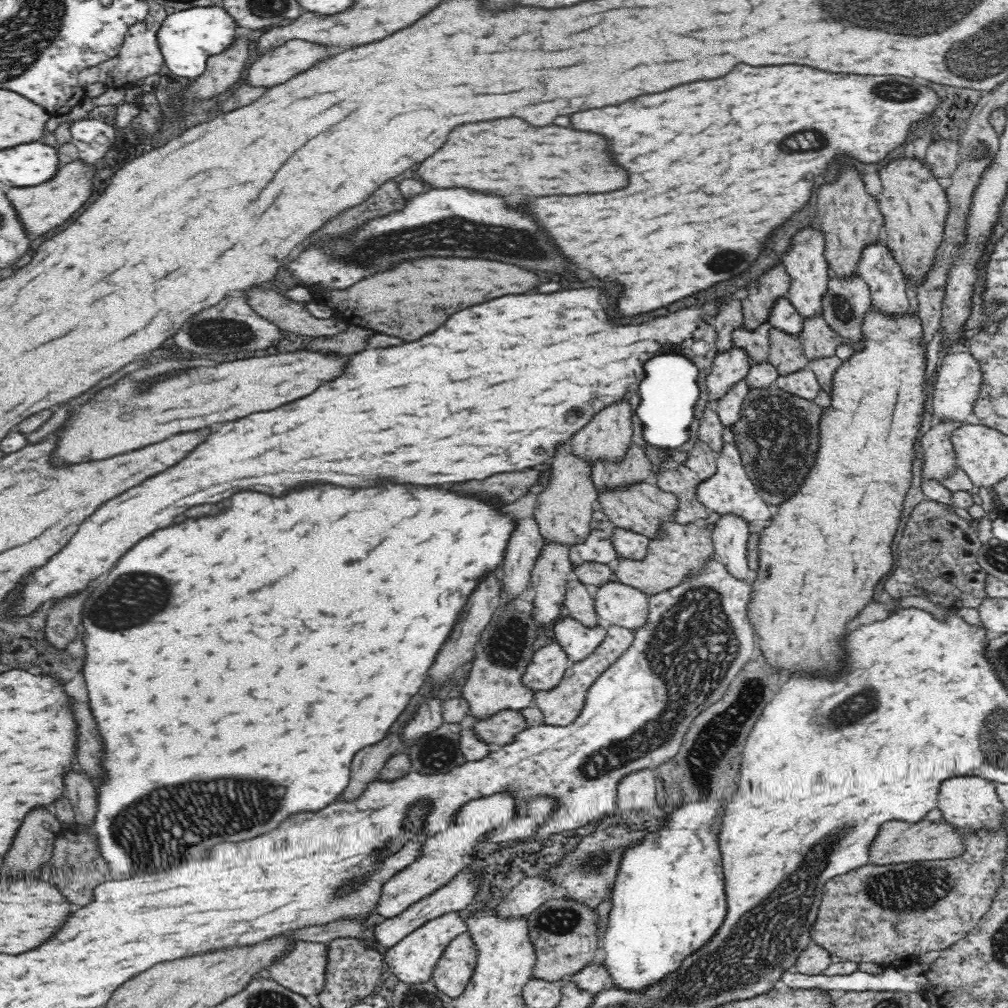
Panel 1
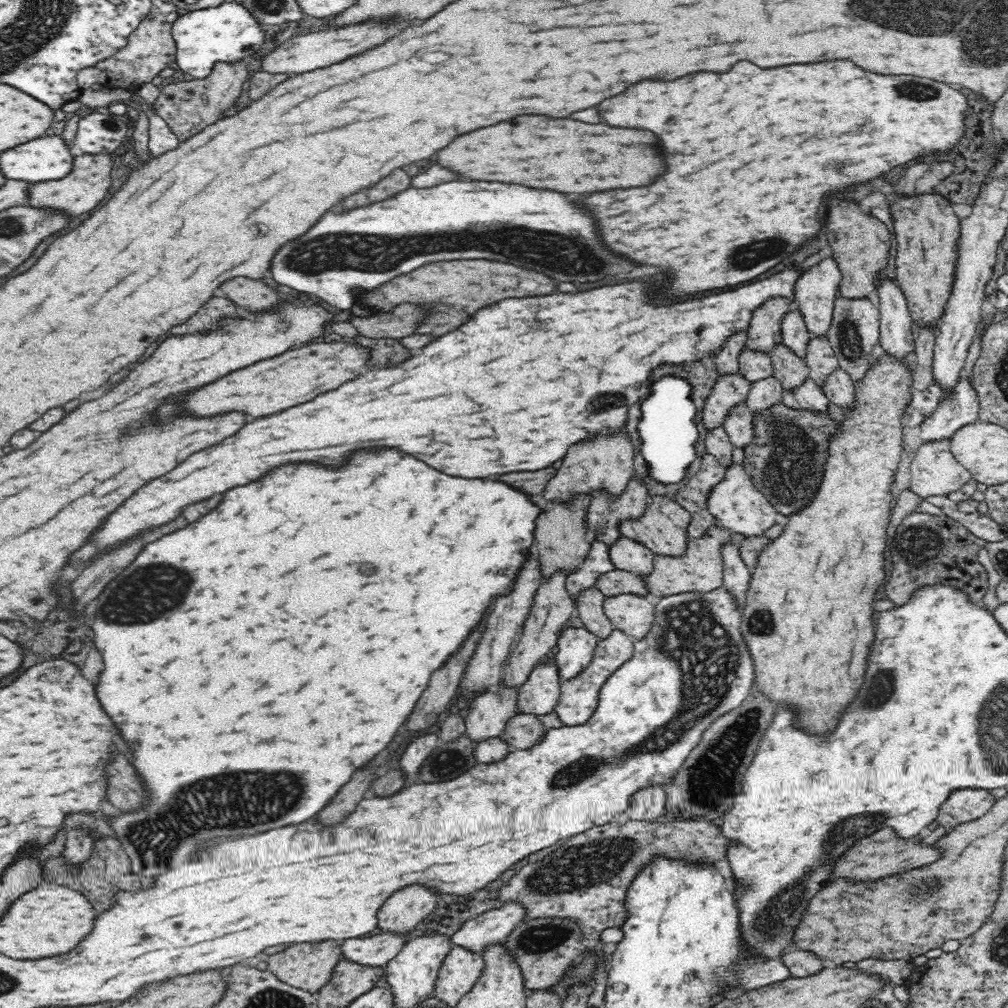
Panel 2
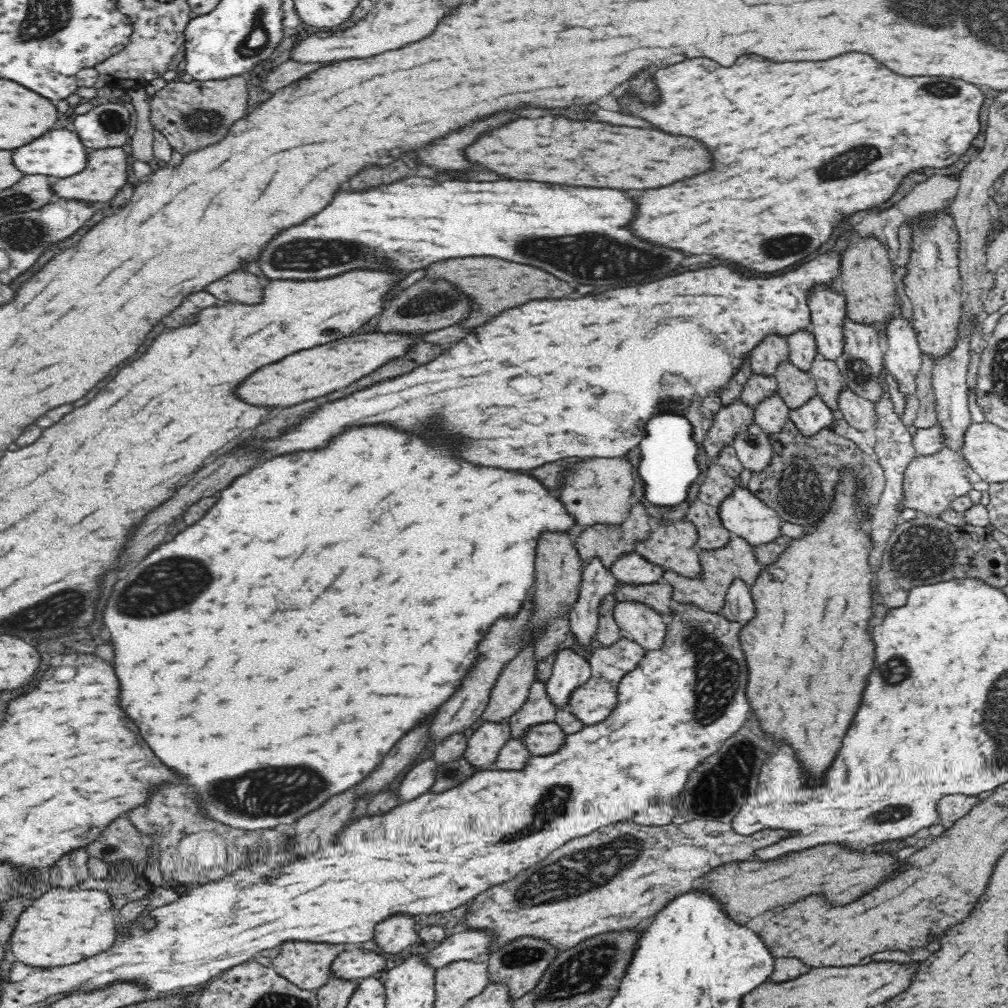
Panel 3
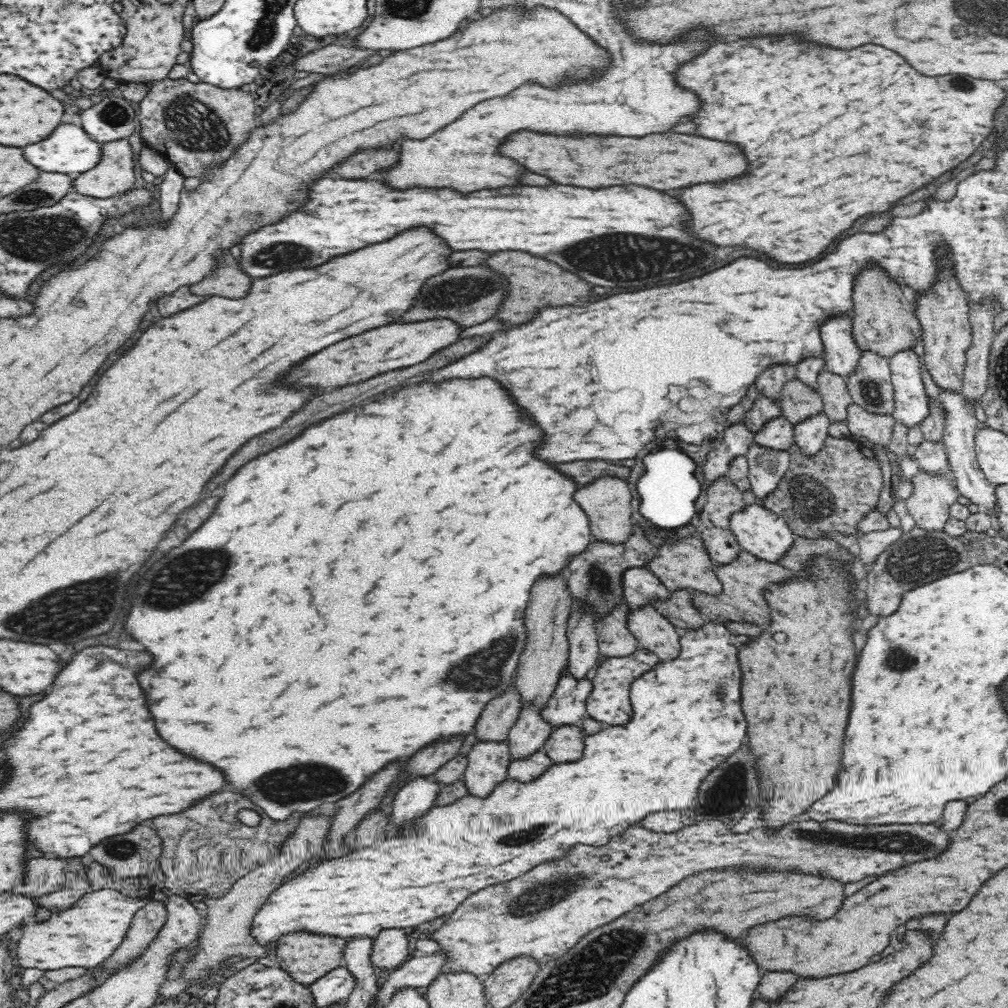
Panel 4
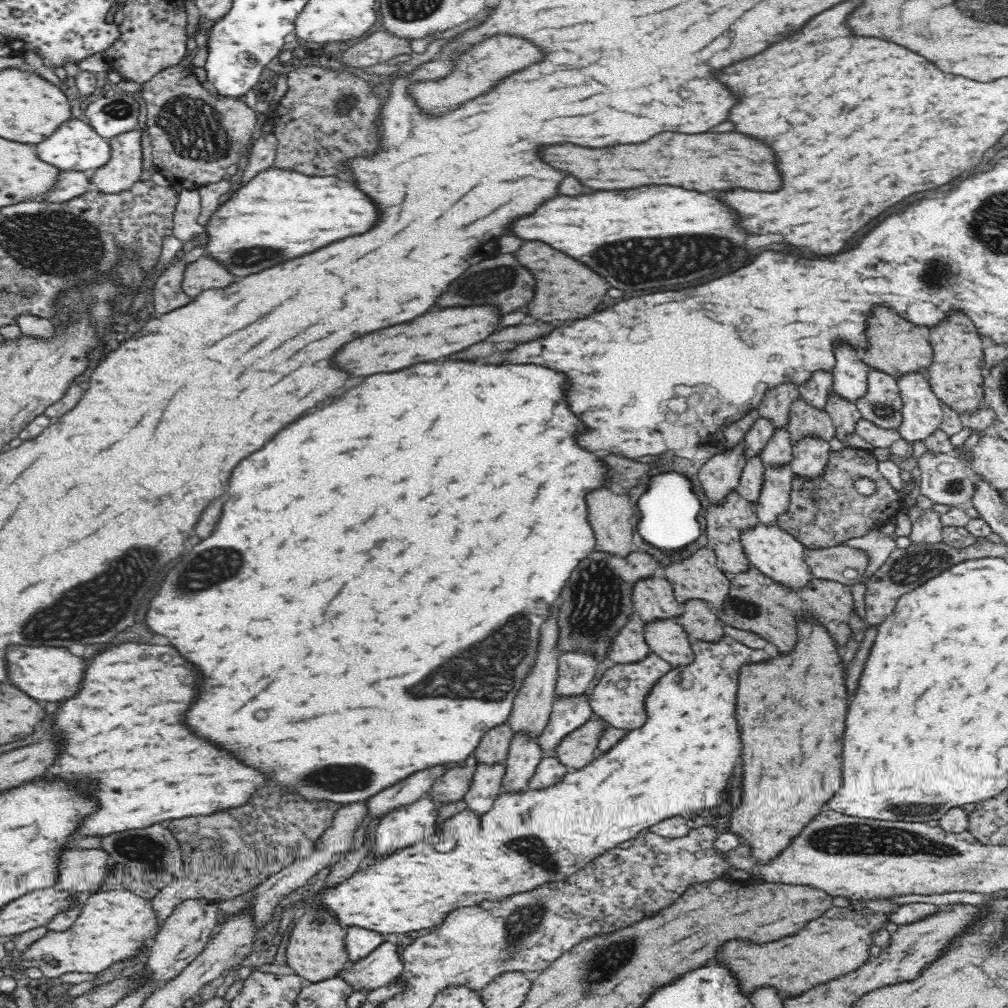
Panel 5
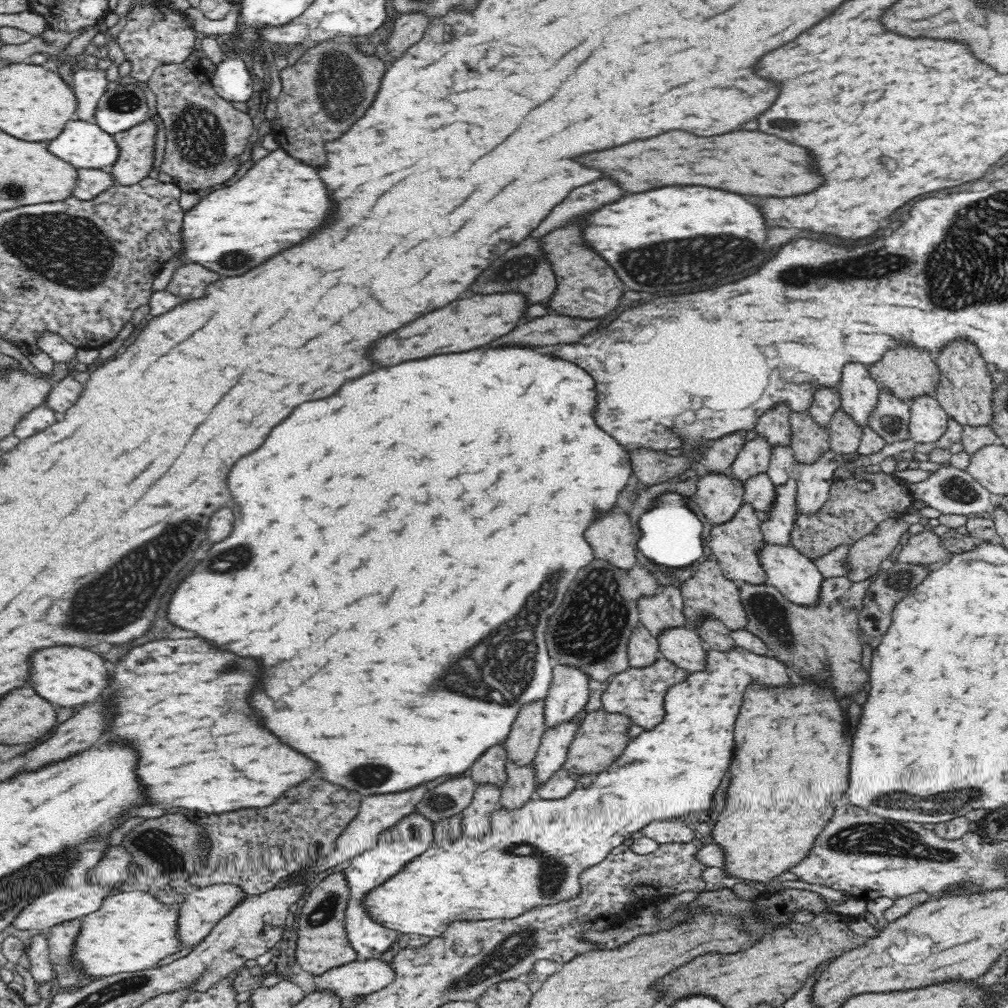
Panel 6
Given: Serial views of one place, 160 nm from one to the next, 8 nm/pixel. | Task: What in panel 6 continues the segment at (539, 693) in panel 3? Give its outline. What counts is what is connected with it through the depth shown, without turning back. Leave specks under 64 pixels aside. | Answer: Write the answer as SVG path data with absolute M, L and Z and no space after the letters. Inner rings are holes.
M506 760L505 771L507 780L501 791L499 806L508 811L518 810L531 801L532 796L530 794L537 790L533 765L520 768Z

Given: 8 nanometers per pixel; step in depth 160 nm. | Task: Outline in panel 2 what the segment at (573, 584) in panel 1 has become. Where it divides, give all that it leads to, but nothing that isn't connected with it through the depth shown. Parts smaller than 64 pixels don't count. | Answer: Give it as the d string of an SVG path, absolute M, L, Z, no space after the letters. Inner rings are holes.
M590 588L578 596L578 604L575 607L576 624L586 628L599 640L606 640L615 629L604 612L606 598L600 589Z

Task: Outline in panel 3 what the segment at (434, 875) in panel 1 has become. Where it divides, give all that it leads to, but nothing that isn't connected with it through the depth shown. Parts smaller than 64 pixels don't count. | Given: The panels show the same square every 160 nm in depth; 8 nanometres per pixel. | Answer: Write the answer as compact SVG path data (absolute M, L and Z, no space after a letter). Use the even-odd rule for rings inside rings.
M390 917L377 925L374 932L374 940L378 946L379 954L383 956L396 956L408 950L417 939L416 920L413 917Z

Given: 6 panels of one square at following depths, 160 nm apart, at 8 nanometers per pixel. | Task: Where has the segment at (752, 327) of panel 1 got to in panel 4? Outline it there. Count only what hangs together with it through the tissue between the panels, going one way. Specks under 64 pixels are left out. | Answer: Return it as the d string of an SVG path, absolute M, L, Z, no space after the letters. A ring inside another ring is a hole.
M774 366L773 369L764 370L758 376L755 386L759 395L780 407L784 388L788 385L788 382L796 381L796 378L796 368L791 366Z

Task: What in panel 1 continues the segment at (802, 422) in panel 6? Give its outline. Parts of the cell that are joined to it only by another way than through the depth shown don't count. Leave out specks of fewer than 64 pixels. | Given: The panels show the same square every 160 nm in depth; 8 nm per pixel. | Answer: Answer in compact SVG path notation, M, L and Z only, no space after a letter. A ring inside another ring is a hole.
M772 327L769 331L769 363L776 367L779 376L790 376L798 370L808 368L809 361L804 357L804 351L799 339L785 332L779 332L779 330Z

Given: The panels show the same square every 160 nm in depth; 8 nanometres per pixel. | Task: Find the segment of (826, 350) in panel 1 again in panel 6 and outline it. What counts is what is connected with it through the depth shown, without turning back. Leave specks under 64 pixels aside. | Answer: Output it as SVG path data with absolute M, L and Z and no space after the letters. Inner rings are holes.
M838 410L827 426L829 431L829 451L836 455L846 456L858 452L863 428L851 422L850 417Z

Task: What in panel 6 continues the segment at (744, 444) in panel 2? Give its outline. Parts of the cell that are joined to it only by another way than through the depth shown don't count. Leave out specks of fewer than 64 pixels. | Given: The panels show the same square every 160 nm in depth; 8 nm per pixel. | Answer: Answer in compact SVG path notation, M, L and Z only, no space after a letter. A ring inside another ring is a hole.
M791 476L784 486L776 486L776 490L776 500L769 511L768 520L762 524L761 531L767 544L791 546L790 534L798 518L794 506L797 482Z

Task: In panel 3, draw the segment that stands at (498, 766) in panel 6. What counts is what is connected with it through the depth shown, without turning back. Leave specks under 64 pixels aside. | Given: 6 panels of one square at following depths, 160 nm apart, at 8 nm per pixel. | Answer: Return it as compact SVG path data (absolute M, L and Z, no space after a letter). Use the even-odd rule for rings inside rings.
M527 649L524 650L524 652L516 654L515 658L510 660L510 662L508 662L500 671L500 674L490 691L487 707L481 714L483 722L500 724L500 722L509 721L516 712L520 712L520 709L524 706L526 700L528 700L530 688L532 688L534 682L534 659L531 658L531 651Z

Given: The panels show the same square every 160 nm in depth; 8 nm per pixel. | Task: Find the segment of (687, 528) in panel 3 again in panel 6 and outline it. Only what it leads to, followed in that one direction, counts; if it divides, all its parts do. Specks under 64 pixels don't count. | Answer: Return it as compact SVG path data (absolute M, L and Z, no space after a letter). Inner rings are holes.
M704 561L698 565L694 576L685 580L680 587L684 599L684 615L688 618L688 626L694 631L700 628L708 618L718 619L728 630L742 630L748 626L748 611L740 598L740 584L728 580L723 574L718 561Z

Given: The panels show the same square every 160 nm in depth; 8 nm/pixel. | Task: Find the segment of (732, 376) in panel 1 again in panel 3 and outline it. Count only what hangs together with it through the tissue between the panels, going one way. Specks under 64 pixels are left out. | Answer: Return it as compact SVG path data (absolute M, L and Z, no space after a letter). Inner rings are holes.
M742 400L731 406L720 408L703 442L708 464L715 464L724 448L732 446L736 438L755 424L755 412L746 407Z

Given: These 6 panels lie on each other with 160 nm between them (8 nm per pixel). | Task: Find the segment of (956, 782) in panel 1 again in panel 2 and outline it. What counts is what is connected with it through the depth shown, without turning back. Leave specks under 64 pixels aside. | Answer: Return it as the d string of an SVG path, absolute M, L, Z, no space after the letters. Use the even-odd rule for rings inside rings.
M956 790L940 805L938 824L951 829L957 824L980 818L990 810L995 800L988 790Z

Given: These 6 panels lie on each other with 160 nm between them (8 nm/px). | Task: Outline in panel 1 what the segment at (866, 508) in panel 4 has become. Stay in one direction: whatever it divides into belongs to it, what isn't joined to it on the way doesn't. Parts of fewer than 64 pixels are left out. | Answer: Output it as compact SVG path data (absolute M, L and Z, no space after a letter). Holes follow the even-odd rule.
M772 386L769 390L752 390L746 396L741 420L732 428L735 436L734 446L742 457L742 464L758 494L766 504L774 509L784 504L788 498L800 492L804 480L816 464L818 448L820 448L819 425L825 410L813 401L804 400Z

